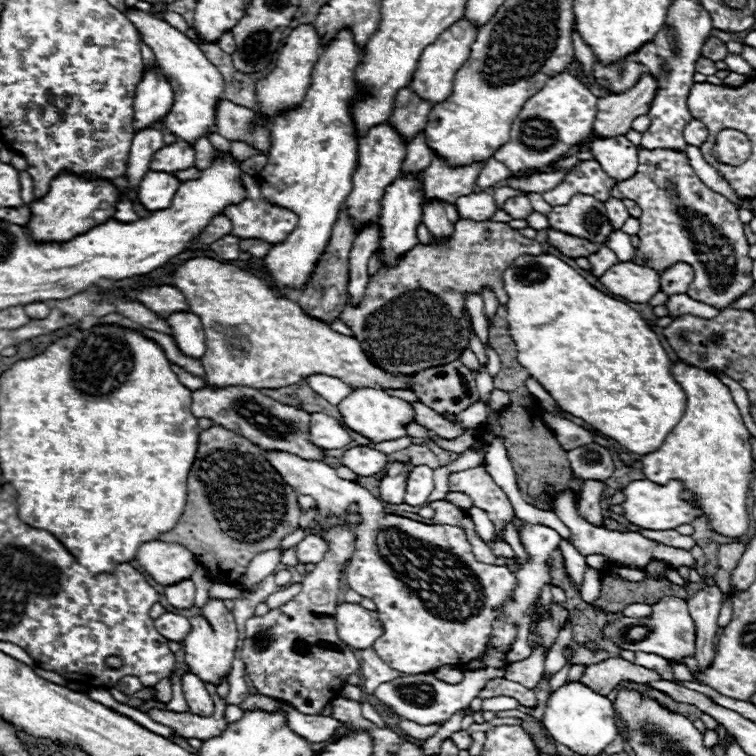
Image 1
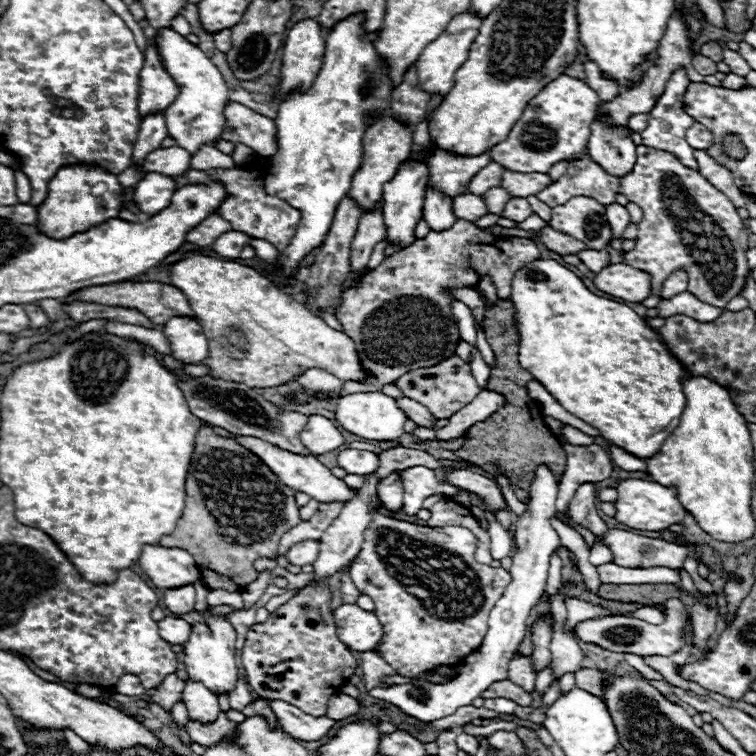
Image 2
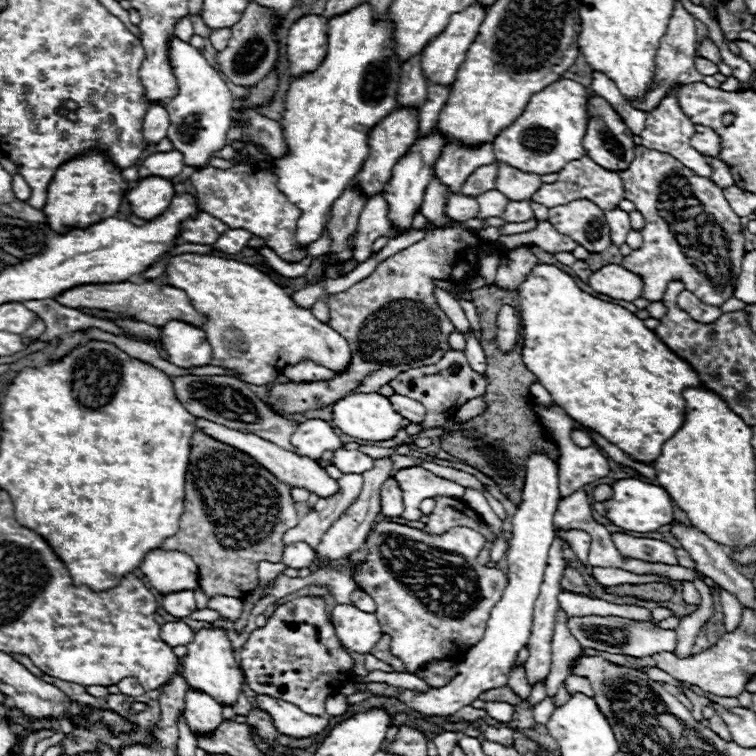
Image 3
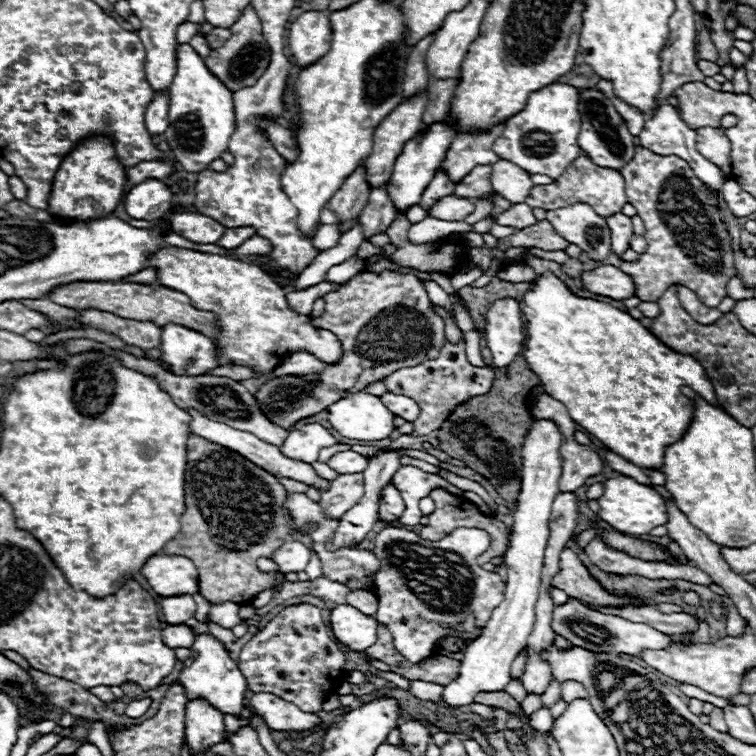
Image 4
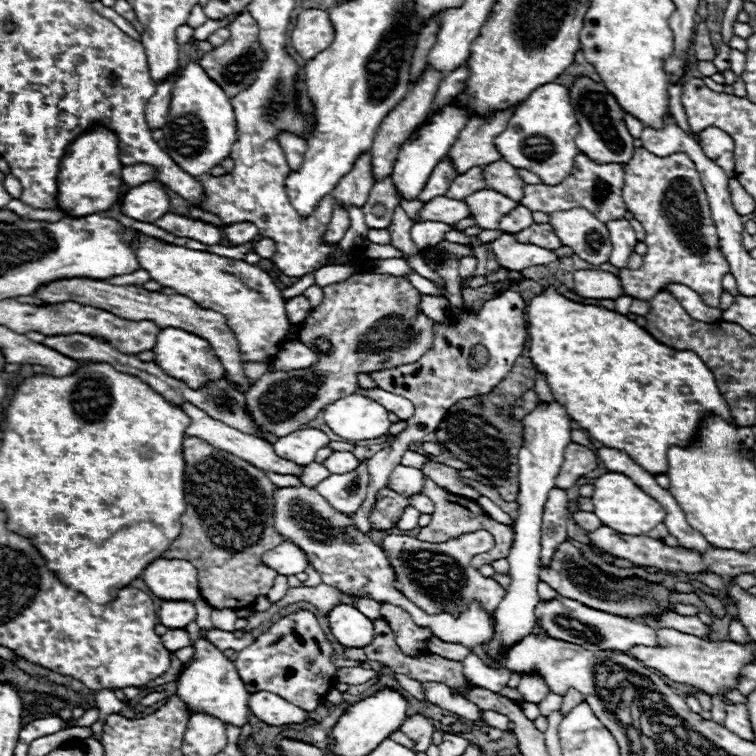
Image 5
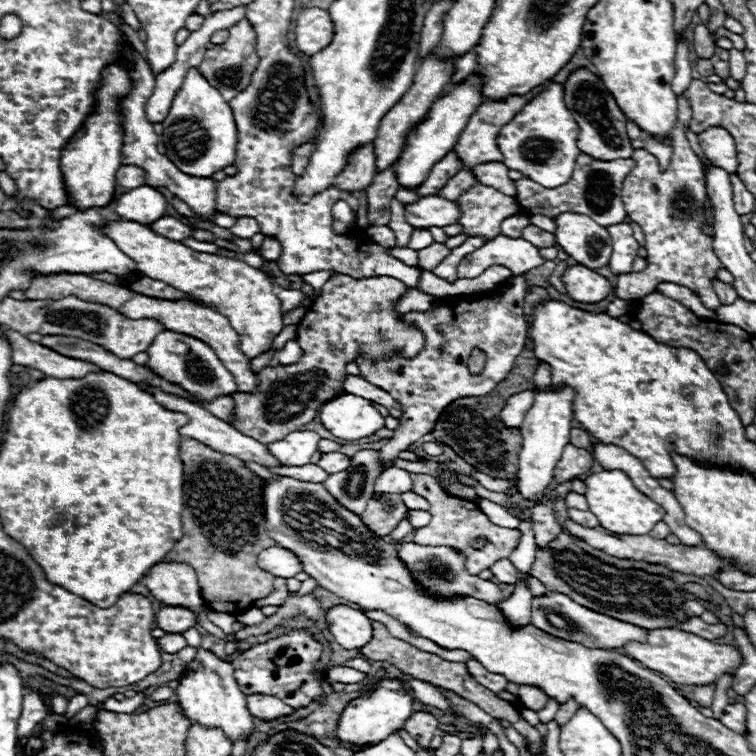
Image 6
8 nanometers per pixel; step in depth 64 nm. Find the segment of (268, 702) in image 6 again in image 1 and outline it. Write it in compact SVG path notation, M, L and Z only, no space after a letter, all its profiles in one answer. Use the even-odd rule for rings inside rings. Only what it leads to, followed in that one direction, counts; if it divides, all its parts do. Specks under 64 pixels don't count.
M278 704L278 710L282 710L286 714L288 726L292 728L292 732L296 732L298 736L304 736L304 740L310 740L310 742L330 740L334 736L334 730L342 724L340 720L330 718L330 716L302 714L288 704Z

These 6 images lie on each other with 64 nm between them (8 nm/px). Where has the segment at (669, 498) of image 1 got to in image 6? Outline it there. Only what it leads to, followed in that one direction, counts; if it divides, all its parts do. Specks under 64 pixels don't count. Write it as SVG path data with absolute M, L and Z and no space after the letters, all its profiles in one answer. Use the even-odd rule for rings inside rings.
M620 470L594 472L586 476L584 484L586 484L584 498L588 500L588 510L598 518L600 526L608 528L610 532L642 536L642 534L648 534L654 528L654 524L660 522L664 516L664 510L648 496L644 496L638 488L634 488L632 480Z

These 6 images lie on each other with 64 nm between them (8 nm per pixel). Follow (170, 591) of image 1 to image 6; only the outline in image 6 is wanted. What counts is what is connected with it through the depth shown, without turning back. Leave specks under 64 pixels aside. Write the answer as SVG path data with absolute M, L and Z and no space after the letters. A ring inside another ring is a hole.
M164 606L156 614L156 626L162 628L164 632L186 632L196 624L196 616L186 610L186 608L174 608L174 606Z

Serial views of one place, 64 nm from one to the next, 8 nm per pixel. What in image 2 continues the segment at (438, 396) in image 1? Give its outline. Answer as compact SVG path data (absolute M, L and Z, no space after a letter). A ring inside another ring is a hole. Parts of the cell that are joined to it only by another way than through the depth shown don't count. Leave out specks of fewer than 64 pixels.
M456 354L432 368L418 368L406 372L394 382L394 386L398 386L404 396L412 396L412 400L420 400L420 404L424 404L432 412L432 416L436 416L436 420L448 420L452 414L456 414L462 406L470 404L482 392L476 378L472 376L468 362L464 362Z

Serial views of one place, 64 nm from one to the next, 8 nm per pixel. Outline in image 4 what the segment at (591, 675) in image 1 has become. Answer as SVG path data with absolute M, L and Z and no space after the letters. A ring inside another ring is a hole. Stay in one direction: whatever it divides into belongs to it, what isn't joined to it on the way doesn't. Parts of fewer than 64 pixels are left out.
M566 682L562 686L562 698L564 698L564 702L570 704L576 698L588 698L588 692L578 682Z

